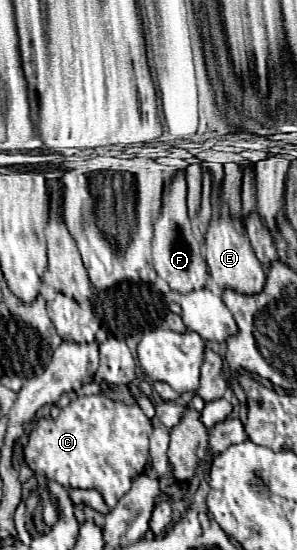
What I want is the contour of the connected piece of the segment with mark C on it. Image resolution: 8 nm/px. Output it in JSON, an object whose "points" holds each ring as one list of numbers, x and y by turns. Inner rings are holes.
{"points":[[104,395,78,397,70,401,60,409,56,421,40,419,30,431,28,445,24,447,26,463,34,473,42,473,62,487,72,485,78,489,96,489,112,509,118,499,130,491,136,475,146,467,148,435,152,431,150,419,156,413,150,401,138,401,138,405,112,401]]}

